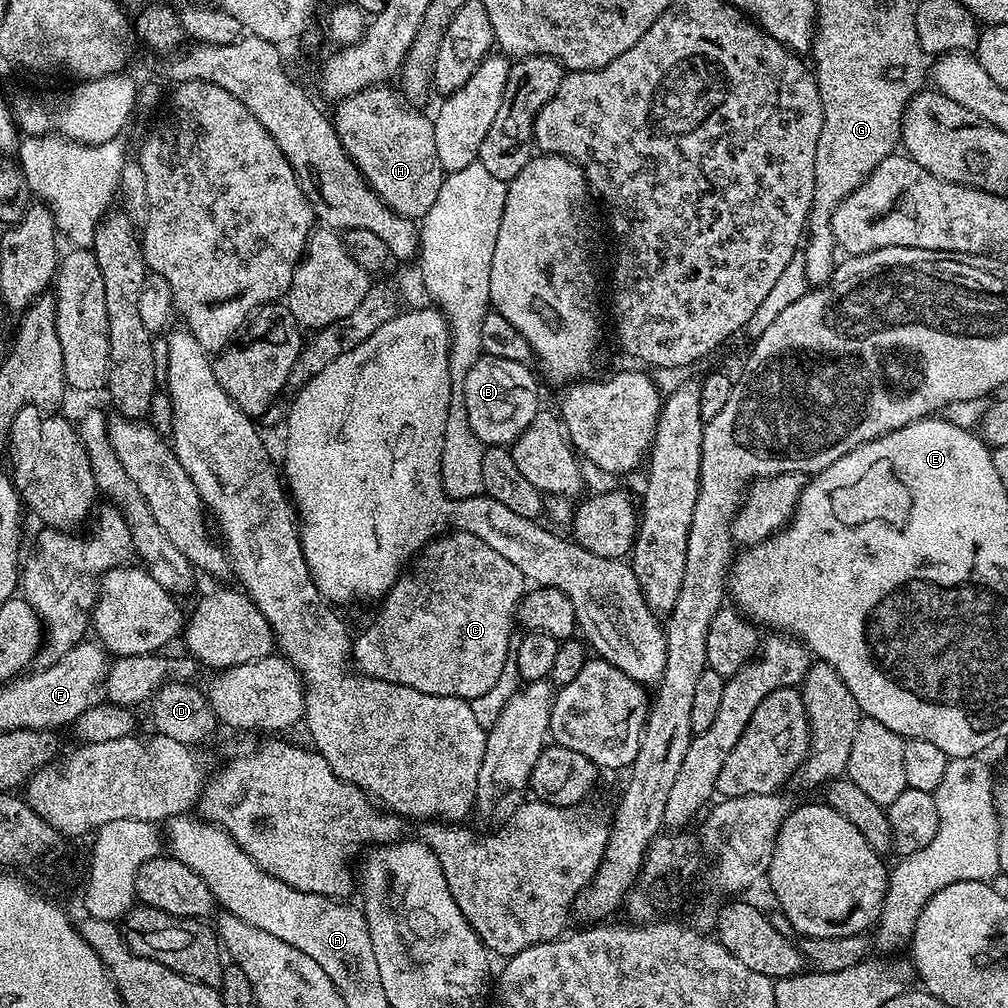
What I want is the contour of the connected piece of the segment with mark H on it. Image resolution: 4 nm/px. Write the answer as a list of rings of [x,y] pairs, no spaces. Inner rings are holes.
[[[376,86],[350,94],[335,105],[336,113],[331,113],[330,119],[348,157],[356,163],[364,181],[380,195],[385,206],[394,209],[400,216],[422,218],[430,206],[434,206],[434,198],[438,196],[446,175],[444,167],[438,162],[438,149],[434,146],[433,117],[423,116],[420,110],[405,103],[395,91],[384,90]]]

